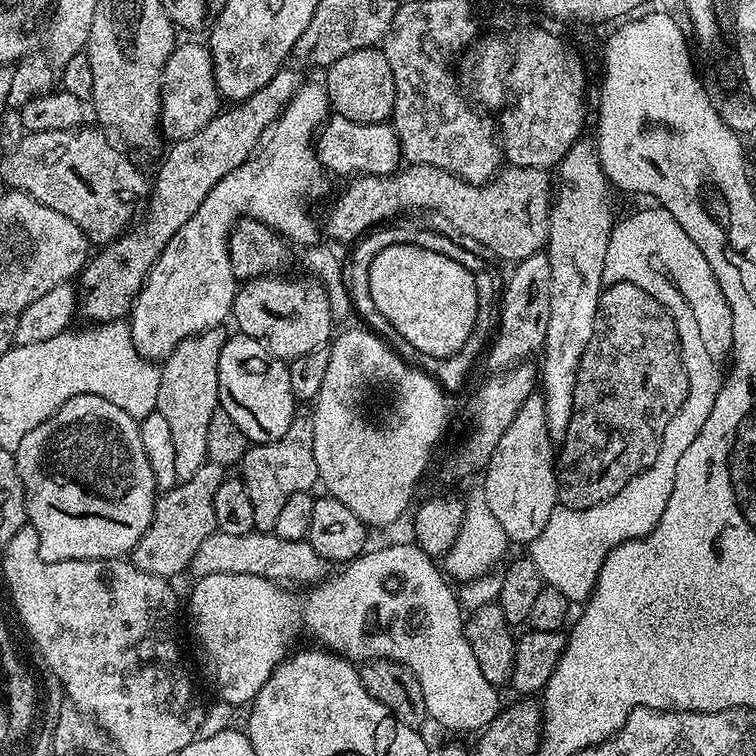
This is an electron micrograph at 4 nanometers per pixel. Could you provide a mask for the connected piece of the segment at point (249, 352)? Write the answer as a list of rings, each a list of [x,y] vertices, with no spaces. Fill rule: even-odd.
[[[243,334],[229,335],[218,356],[219,407],[234,418],[242,434],[252,444],[278,442],[290,430],[290,422],[298,414],[298,402],[290,390],[288,364],[271,356],[259,340]]]

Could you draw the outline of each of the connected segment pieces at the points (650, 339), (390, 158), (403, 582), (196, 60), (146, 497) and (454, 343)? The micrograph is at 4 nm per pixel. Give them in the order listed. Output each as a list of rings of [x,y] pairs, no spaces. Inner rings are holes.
[[[607,285],[596,307],[594,334],[590,334],[590,342],[586,342],[586,350],[582,350],[582,362],[578,362],[570,426],[554,460],[557,501],[565,508],[586,510],[614,498],[630,478],[654,462],[666,422],[678,414],[687,393],[686,370],[672,315],[658,298],[646,294],[646,290],[638,286]]]
[[[335,114],[329,115],[324,121],[324,127],[320,129],[315,141],[316,157],[321,164],[331,173],[352,172],[348,174],[359,174],[362,176],[391,176],[401,167],[402,157],[400,155],[400,143],[391,123],[383,124],[359,124],[352,122]]]
[[[415,543],[388,544],[385,548],[374,548],[365,551],[364,555],[359,556],[357,560],[348,561],[347,564],[337,571],[340,572],[337,576],[335,574],[329,575],[327,578],[321,580],[319,584],[309,587],[305,591],[308,593],[305,594],[304,601],[300,604],[300,616],[296,613],[295,594],[292,592],[283,592],[280,589],[283,587],[277,581],[258,578],[254,574],[210,574],[209,576],[199,577],[195,581],[196,585],[192,588],[192,620],[196,623],[196,640],[200,643],[200,648],[204,651],[204,656],[208,659],[209,666],[212,667],[212,680],[216,683],[216,692],[218,694],[216,696],[221,701],[235,706],[241,706],[244,703],[244,705],[247,705],[249,702],[255,700],[257,694],[262,690],[262,686],[266,686],[270,674],[283,662],[286,653],[289,651],[288,643],[291,642],[292,635],[299,630],[301,624],[317,640],[313,641],[321,649],[334,652],[337,656],[343,656],[353,662],[393,660],[402,666],[406,666],[412,671],[414,678],[418,678],[418,686],[422,686],[422,694],[426,698],[429,717],[438,719],[446,729],[454,730],[454,728],[457,728],[460,732],[472,732],[471,734],[476,734],[487,728],[488,723],[494,717],[499,716],[502,711],[500,696],[496,693],[499,691],[497,685],[486,682],[486,678],[482,674],[482,666],[478,666],[478,658],[474,658],[474,650],[470,650],[470,642],[464,633],[466,616],[462,611],[462,605],[454,588],[452,592],[451,586],[453,587],[453,585],[450,583],[449,577],[442,571],[441,565],[433,557],[427,556],[424,551],[416,547]]]
[[[177,43],[170,58],[164,67],[162,81],[162,95],[160,97],[160,127],[165,137],[172,136],[173,141],[184,140],[190,134],[202,130],[206,122],[210,122],[221,111],[222,97],[216,89],[216,71],[212,65],[212,54],[203,43],[184,44]]]
[[[78,394],[74,398],[70,398],[55,414],[46,418],[46,422],[34,426],[34,430],[30,430],[30,434],[26,434],[26,438],[22,438],[22,446],[18,446],[14,455],[18,474],[22,478],[24,487],[24,505],[28,511],[27,523],[32,524],[34,530],[38,530],[40,556],[46,562],[124,558],[136,547],[142,534],[146,534],[158,499],[154,474],[150,470],[150,462],[146,462],[146,450],[142,450],[139,423],[130,414],[126,414],[126,410],[118,410],[118,406],[114,406],[114,402],[106,402],[106,398],[98,398],[94,394]]]
[[[396,244],[382,250],[369,270],[370,296],[383,317],[422,354],[449,356],[470,338],[478,314],[472,271],[451,258],[418,246]]]

